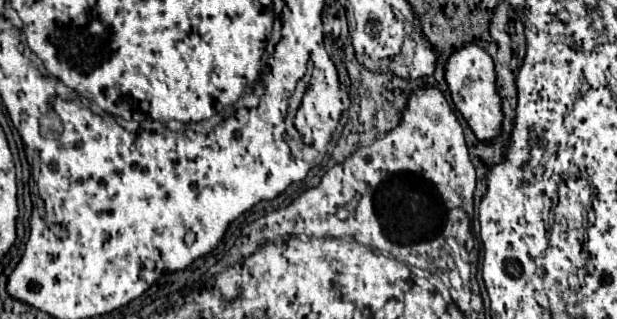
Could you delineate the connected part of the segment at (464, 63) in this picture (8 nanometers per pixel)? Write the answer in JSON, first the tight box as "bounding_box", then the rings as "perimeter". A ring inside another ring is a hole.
{"bounding_box":[446,45,504,143],"perimeter":[[[468,45],[464,49],[454,51],[446,65],[446,83],[450,87],[456,109],[470,125],[476,139],[482,143],[492,143],[494,139],[498,139],[502,131],[504,113],[502,113],[500,95],[496,91],[496,71],[492,57],[486,51],[482,51],[478,45]]]}

